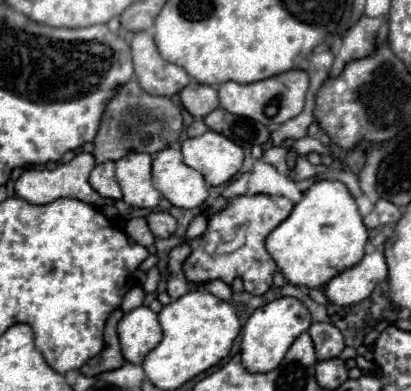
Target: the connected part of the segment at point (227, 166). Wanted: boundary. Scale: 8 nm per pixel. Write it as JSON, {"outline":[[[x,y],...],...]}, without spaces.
{"outline":[[[208,130],[208,132],[204,132],[202,136],[196,136],[196,138],[186,138],[182,142],[182,156],[184,156],[184,164],[198,170],[208,180],[210,186],[226,184],[234,174],[238,174],[238,170],[242,168],[242,160],[244,160],[242,148],[236,146],[226,136],[214,132],[214,130]]]}

